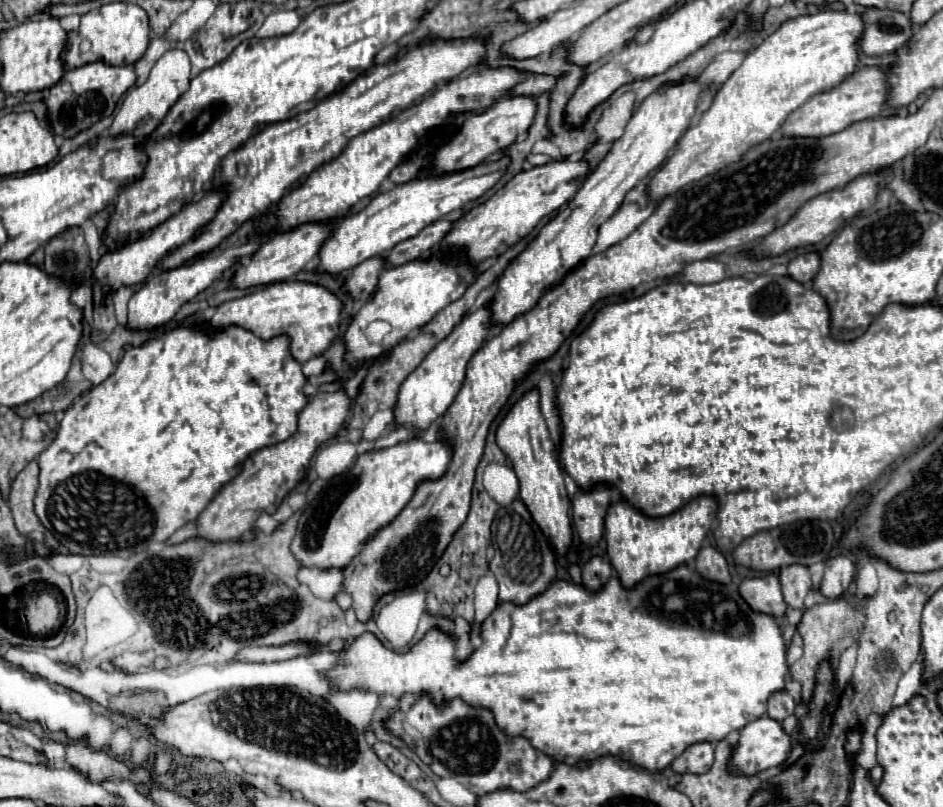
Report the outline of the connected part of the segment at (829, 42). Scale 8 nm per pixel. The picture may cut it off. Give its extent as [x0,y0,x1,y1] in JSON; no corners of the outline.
[650,8,862,200]

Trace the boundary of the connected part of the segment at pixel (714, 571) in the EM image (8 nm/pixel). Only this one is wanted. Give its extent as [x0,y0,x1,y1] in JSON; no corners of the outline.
[696,548,730,584]

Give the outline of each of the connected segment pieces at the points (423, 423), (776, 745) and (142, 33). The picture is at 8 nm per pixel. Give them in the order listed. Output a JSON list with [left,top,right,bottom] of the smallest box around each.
[[394,306,490,436],[728,716,790,776],[62,2,150,70]]

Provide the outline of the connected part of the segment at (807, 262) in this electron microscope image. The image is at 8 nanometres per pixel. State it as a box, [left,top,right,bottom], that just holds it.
[788,254,820,284]

